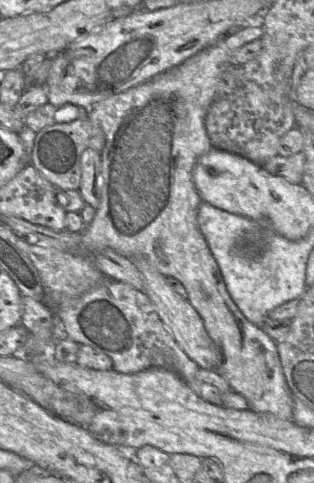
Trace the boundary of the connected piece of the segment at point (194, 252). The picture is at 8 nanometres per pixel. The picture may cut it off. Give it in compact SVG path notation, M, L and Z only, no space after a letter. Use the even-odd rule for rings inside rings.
M261 27L234 30L180 65L92 105L89 119L102 129L105 145L100 154L100 202L94 218L81 232L86 254L39 246L19 236L16 245L38 270L44 287L43 302L52 309L84 294L105 277L93 262L93 254L97 251L112 249L126 257L145 257L165 277L174 277L185 287L187 300L201 317L208 335L221 352L222 361L216 371L227 380L231 390L244 396L251 410L289 420L292 419L294 397L283 374L277 343L243 315L228 293L217 261L199 229L197 216L203 201L193 180L198 158L213 148L205 128L205 117L219 89L222 75L232 64L233 53L243 45L260 39L262 34Z

